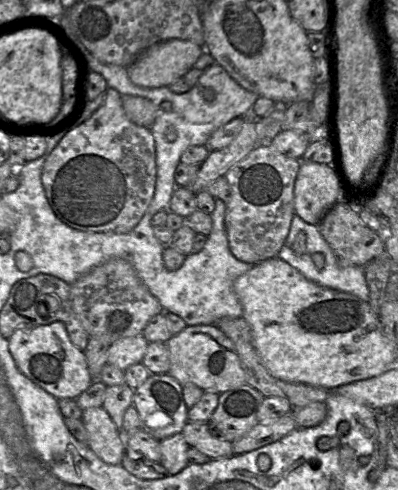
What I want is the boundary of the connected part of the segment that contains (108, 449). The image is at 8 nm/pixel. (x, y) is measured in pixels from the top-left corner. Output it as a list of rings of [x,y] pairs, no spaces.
[[[102,406],[87,408],[81,419],[88,432],[88,446],[104,462],[120,465],[125,450],[125,436],[108,412]]]

